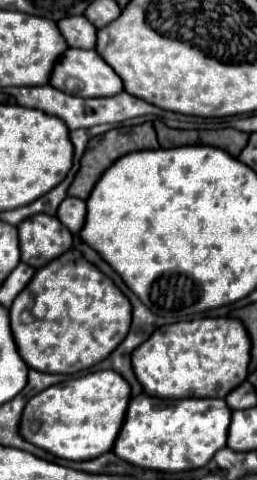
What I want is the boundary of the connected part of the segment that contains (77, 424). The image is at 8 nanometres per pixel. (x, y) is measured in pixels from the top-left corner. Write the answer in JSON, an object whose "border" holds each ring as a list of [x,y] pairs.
{"border":[[[113,370],[93,372],[83,378],[55,384],[27,402],[19,424],[19,434],[27,442],[65,460],[95,458],[111,450],[125,418],[129,394],[129,384]]]}

